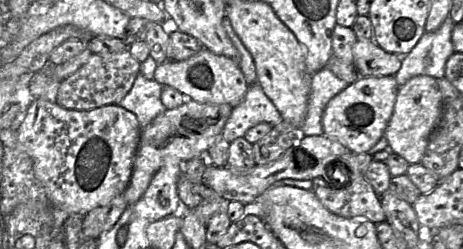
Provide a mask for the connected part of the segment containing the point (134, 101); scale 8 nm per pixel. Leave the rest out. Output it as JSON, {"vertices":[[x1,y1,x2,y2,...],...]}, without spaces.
{"vertices":[[140,72,132,88,118,105,134,113,143,128,166,110,161,101,161,92,162,85,160,83,155,79,145,78]]}

